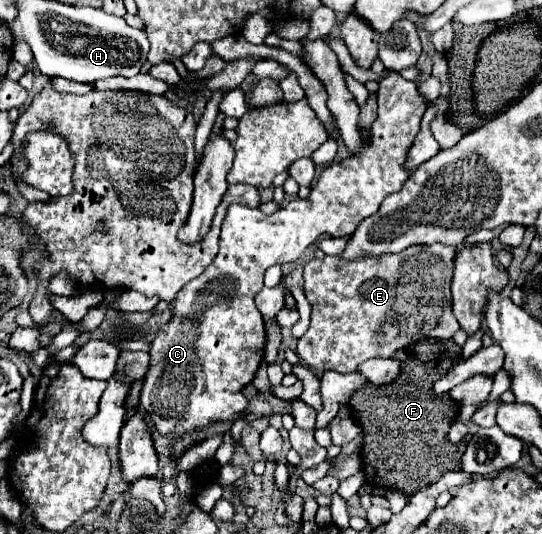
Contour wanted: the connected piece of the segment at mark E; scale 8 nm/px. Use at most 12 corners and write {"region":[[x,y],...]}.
{"region":[[443,243],[303,271],[297,355],[349,373],[451,339]]}

